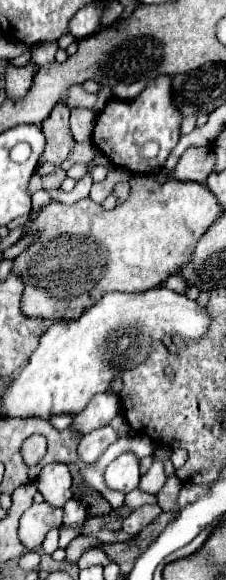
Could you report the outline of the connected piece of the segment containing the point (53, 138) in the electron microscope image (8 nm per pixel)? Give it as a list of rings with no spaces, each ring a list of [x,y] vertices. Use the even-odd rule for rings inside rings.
[[[57,103],[53,107],[53,111],[49,113],[49,117],[41,123],[41,129],[47,137],[47,145],[45,151],[39,159],[37,165],[37,175],[49,175],[55,167],[59,167],[73,145],[73,135],[69,131],[69,109],[63,103]]]

